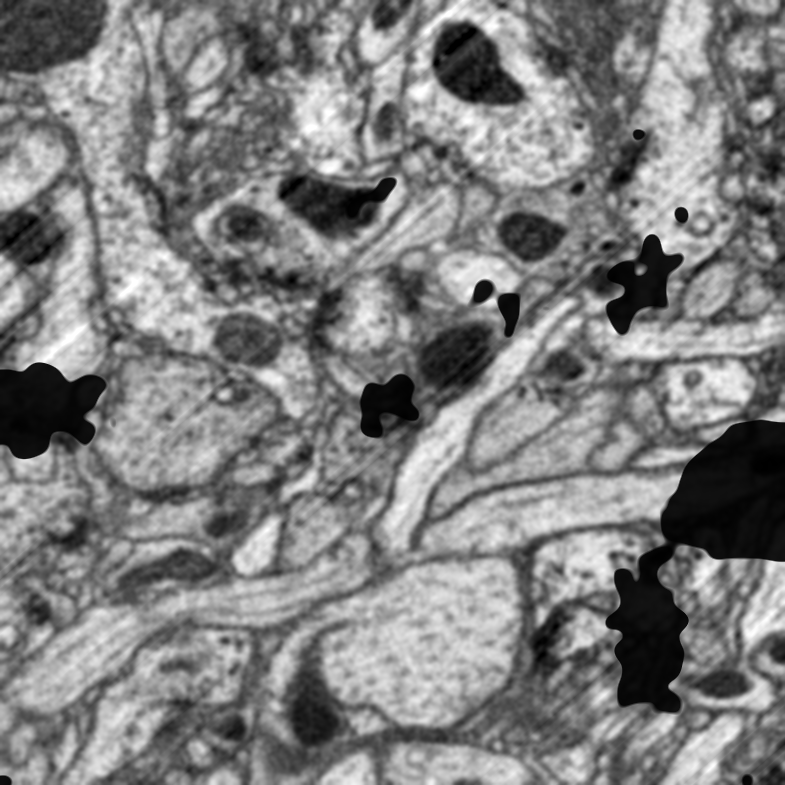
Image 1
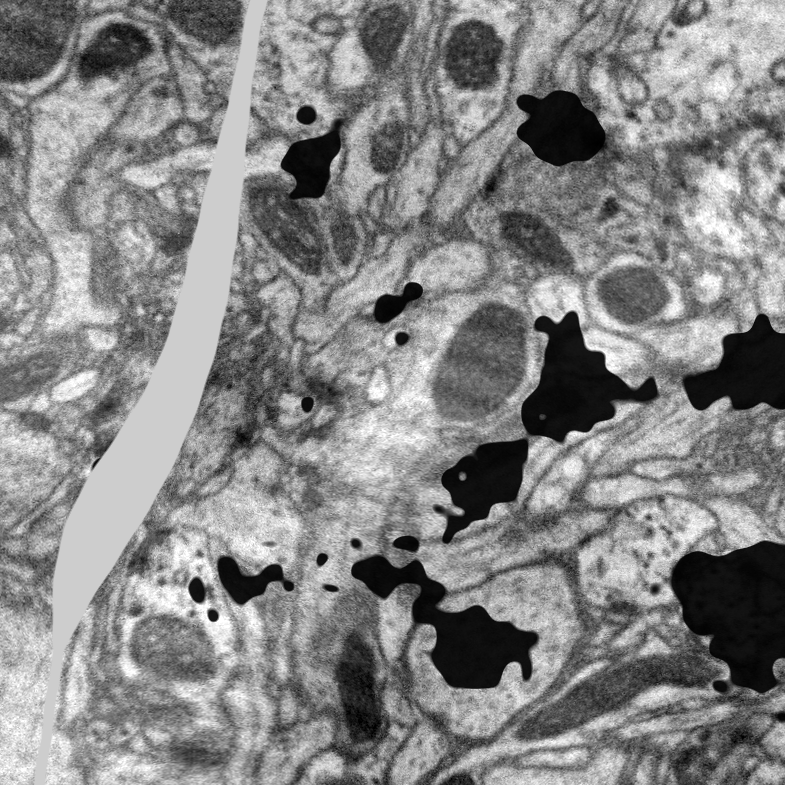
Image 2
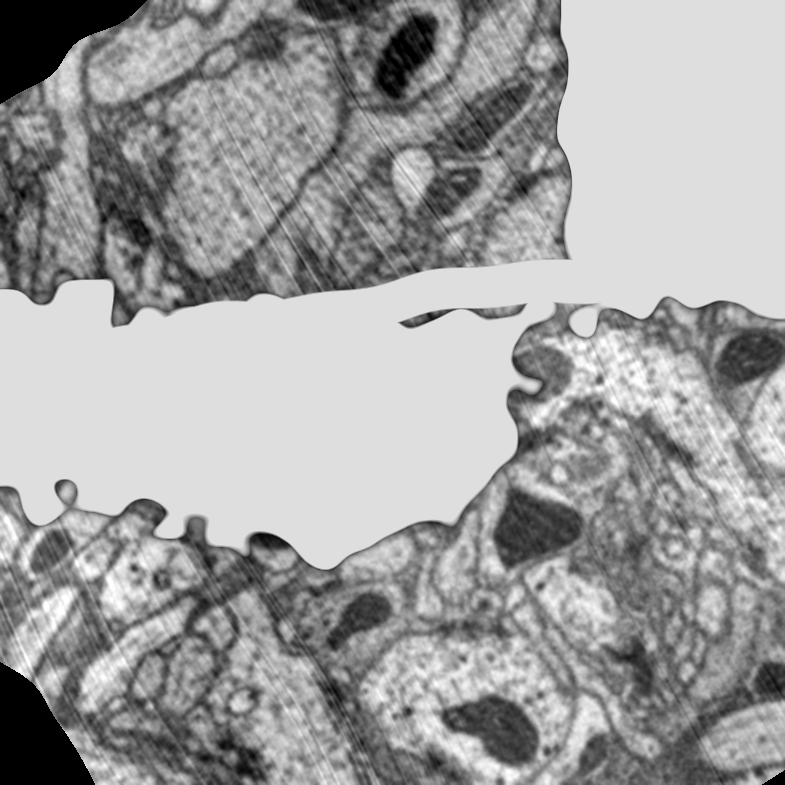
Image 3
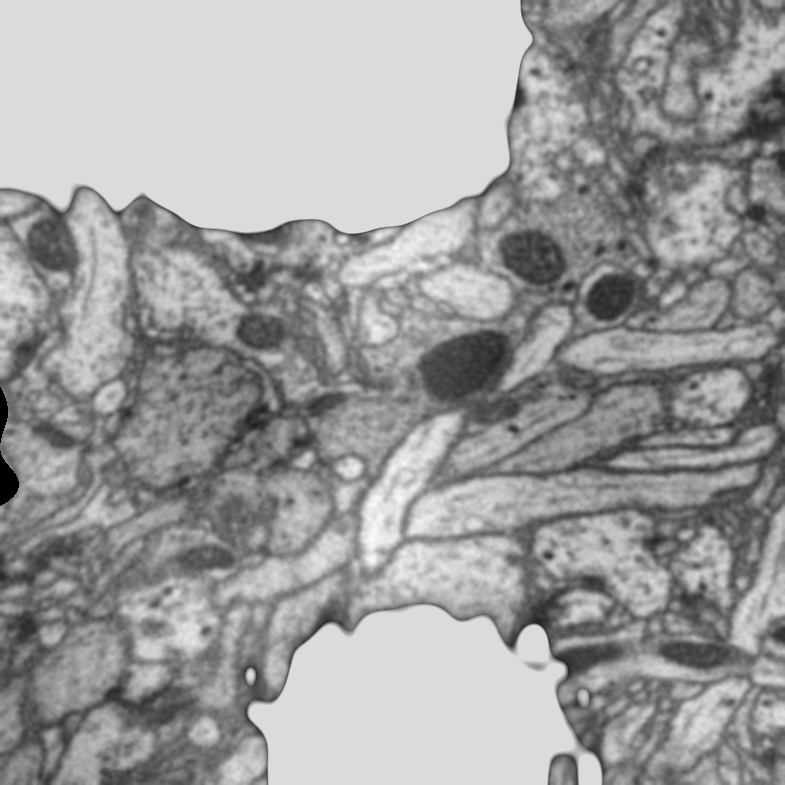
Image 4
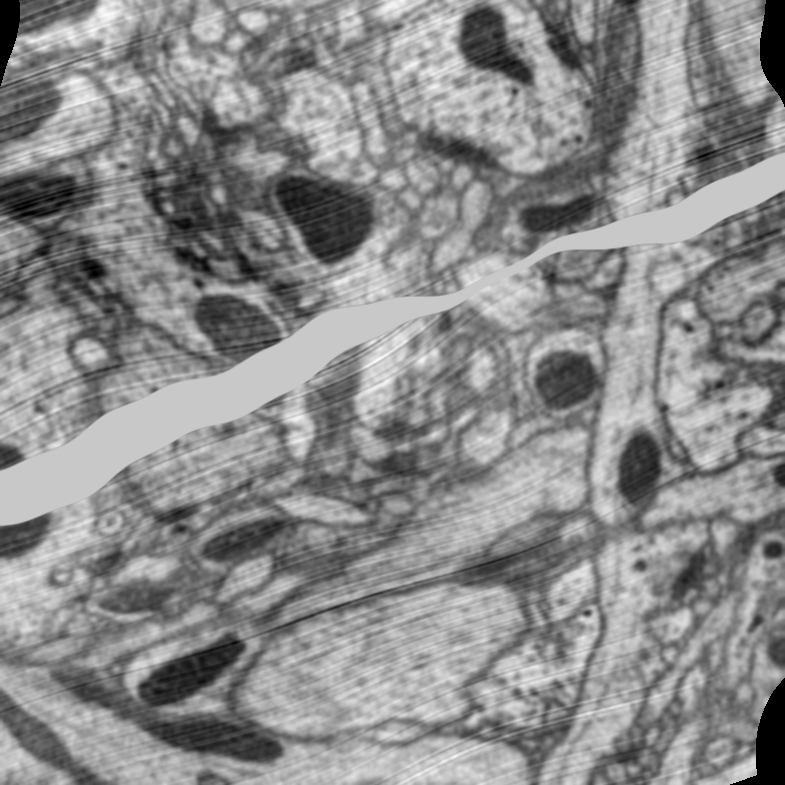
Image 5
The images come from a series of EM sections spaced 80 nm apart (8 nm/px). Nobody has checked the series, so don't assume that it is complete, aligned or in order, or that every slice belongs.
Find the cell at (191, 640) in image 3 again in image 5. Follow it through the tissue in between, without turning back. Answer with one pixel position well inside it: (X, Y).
(728, 292)

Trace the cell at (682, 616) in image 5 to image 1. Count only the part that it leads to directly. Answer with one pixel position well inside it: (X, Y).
(609, 560)

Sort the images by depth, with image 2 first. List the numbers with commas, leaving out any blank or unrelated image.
2, 4, 1, 3, 5

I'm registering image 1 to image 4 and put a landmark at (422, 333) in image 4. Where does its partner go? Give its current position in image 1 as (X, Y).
(413, 326)

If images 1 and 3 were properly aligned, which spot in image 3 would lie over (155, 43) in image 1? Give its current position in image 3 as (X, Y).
(762, 583)

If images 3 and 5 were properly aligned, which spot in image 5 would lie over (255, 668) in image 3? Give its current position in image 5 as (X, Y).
(665, 254)

